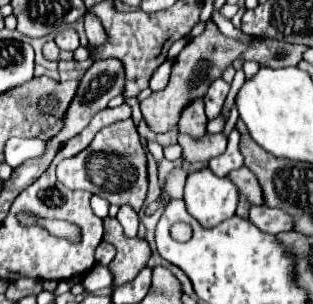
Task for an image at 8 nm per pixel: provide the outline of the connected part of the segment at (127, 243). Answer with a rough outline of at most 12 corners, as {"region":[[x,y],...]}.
{"region":[[116,218],[104,240],[116,246],[114,288],[132,282],[150,258],[142,238],[126,238]]}

